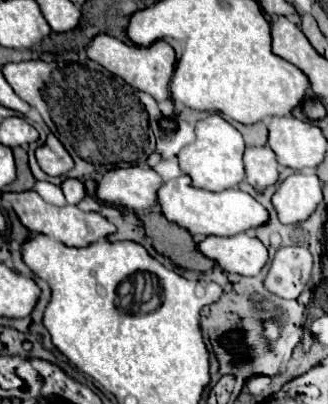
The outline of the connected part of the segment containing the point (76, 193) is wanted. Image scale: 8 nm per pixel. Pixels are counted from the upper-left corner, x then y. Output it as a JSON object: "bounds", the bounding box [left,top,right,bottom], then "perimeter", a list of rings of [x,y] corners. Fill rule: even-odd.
{"bounds":[61,179,85,205],"perimeter":[[[65,179],[61,183],[61,191],[63,191],[67,203],[73,203],[73,205],[77,205],[85,197],[85,187],[79,179]]]}

